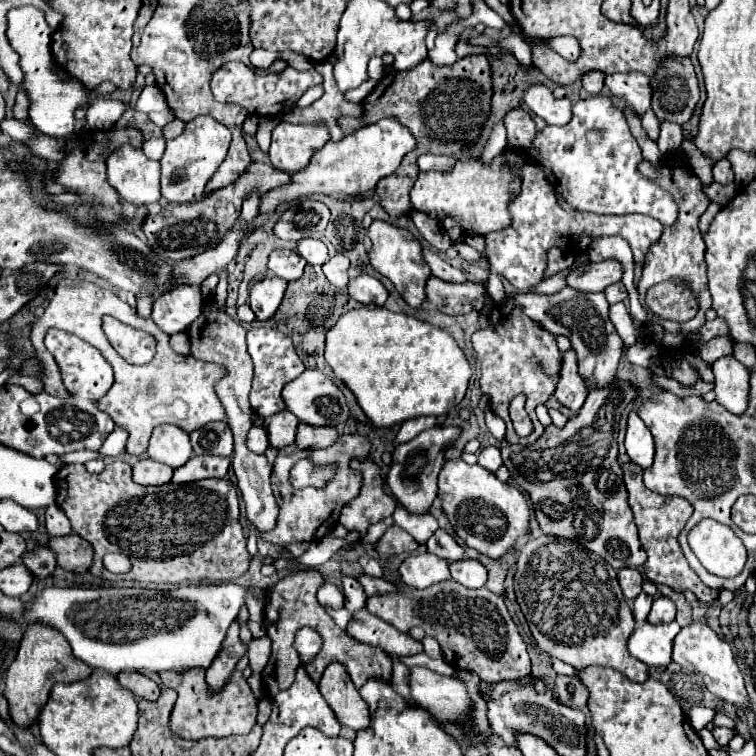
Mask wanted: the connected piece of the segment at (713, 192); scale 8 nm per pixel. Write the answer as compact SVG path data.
M713 181L711 185L703 187L703 193L705 193L709 199L717 201L719 205L727 205L727 203L733 199L733 195L737 193L737 187L735 187L733 183L729 183L729 185L719 185L719 183Z

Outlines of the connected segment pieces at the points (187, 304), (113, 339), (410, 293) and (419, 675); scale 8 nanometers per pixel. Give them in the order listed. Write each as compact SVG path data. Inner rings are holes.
M181 287L161 295L153 303L151 319L163 333L173 335L185 331L201 315L201 303L203 297L199 287Z
M103 317L103 331L115 351L131 365L145 365L155 355L155 339L139 329L133 329L115 317Z
M373 221L369 227L369 237L373 241L373 247L369 251L369 261L375 271L391 279L395 289L401 293L405 303L409 307L421 307L425 301L425 285L427 279L431 277L431 269L423 257L423 245L419 239L415 239L407 229L393 227L391 223L385 221Z
M425 667L409 669L409 689L411 699L441 717L441 721L463 719L471 705L465 687L455 677L443 677Z

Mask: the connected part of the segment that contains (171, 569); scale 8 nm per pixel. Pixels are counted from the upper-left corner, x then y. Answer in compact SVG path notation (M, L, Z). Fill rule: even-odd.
M113 461L109 463L99 475L91 475L85 471L83 465L63 465L57 473L57 505L63 509L63 513L69 517L71 521L71 529L81 535L83 539L87 539L93 549L93 565L91 565L91 573L99 579L107 579L113 581L113 573L103 571L103 555L105 553L123 553L131 559L131 573L125 575L123 579L131 579L131 581L139 581L139 583L157 583L157 585L177 585L177 583L227 583L227 581L235 581L239 579L247 569L249 569L249 553L245 549L245 533L243 533L243 525L239 523L239 499L237 499L237 489L233 487L231 481L225 479L201 479L201 481L193 481L193 483L165 483L165 485L157 485L157 487L143 487L137 485L131 479L131 465L125 461Z

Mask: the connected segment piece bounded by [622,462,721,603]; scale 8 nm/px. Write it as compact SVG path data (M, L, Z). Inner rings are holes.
M626 463L622 465L623 481L625 487L627 487L627 493L629 493L629 507L633 511L633 517L635 517L635 525L639 529L639 541L643 545L643 549L647 551L647 561L643 565L643 573L647 575L647 579L651 583L663 583L667 587L671 587L673 591L677 593L683 593L683 591L691 591L697 595L699 601L703 603L713 603L717 597L719 597L719 591L721 589L713 589L713 587L707 587L699 577L697 573L689 567L681 547L679 547L679 533L683 531L687 519L691 517L693 509L691 509L691 503L685 499L685 497L663 497L663 495L657 495L649 489L645 489L643 485L643 469L632 463Z

